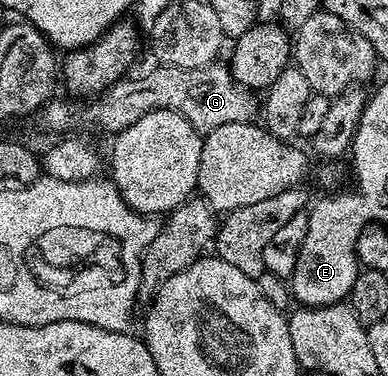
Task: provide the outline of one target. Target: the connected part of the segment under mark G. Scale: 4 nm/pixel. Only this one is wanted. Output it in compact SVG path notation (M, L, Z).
M214 61L195 69L164 65L154 68L138 79L118 79L100 92L101 99L93 99L90 103L54 97L41 108L39 120L47 130L61 131L57 133L77 133L80 127L98 127L101 131L116 133L135 125L139 117L147 117L152 111L174 111L187 117L197 131L208 133L219 129L219 125L248 123L254 118L253 114L258 114L259 103L253 100L256 99L254 92L236 83L224 62Z

